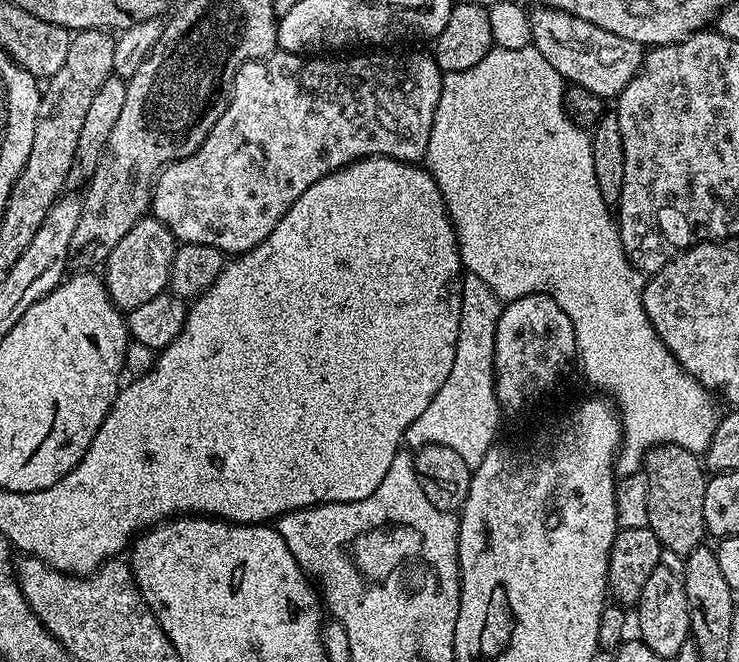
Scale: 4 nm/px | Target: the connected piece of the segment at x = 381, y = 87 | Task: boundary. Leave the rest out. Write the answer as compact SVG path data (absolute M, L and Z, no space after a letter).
M279 50L272 52L269 56L264 56L261 60L251 60L246 62L238 70L238 74L232 79L230 85L230 95L228 97L228 105L222 114L222 118L218 118L218 122L214 122L214 130L210 130L210 134L202 142L202 146L198 146L198 150L194 150L194 154L190 154L181 160L175 160L173 164L161 170L159 176L155 177L154 183L151 185L152 203L150 212L155 219L160 220L171 230L172 235L177 241L185 244L201 244L202 246L214 246L218 251L225 254L239 254L249 252L254 246L261 244L262 241L270 234L270 230L274 230L274 226L278 226L278 222L282 218L282 214L286 214L286 210L290 210L290 206L294 206L294 202L298 202L298 198L302 198L302 194L306 194L306 190L310 190L310 186L314 186L314 182L318 182L322 178L326 178L331 172L337 172L340 168L344 168L348 164L353 164L355 160L366 160L369 156L388 156L392 160L400 160L403 164L419 165L421 161L427 157L428 147L430 146L430 130L434 126L434 110L438 110L438 98L442 94L443 75L439 66L436 65L435 59L431 55L428 56L424 52L404 52L401 56L391 56L390 53L384 52L381 56L348 56L345 60L332 60L336 58L309 58L307 55L298 52L281 52Z

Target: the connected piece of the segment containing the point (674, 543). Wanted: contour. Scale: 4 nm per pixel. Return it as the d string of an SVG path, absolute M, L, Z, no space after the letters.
M658 444L644 455L642 475L648 484L647 527L654 530L667 551L669 548L679 558L687 558L706 540L702 502L706 498L708 480L701 457L677 444Z

